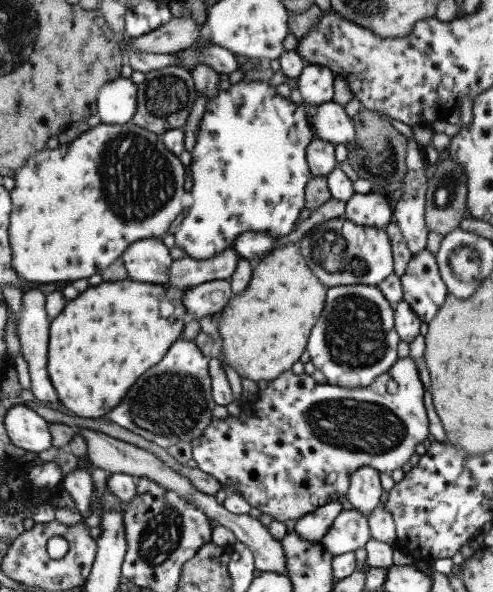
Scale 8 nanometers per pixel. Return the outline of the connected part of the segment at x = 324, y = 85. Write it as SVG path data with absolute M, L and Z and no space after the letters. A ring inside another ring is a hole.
M322 64L308 65L303 69L302 75L297 79L298 89L304 103L317 106L332 101L335 96L335 83L337 74Z

